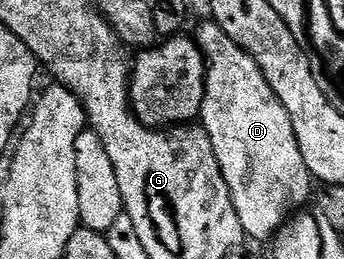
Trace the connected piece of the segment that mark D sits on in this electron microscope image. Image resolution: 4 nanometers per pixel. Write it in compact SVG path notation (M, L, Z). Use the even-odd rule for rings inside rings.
M215 21L207 22L194 35L207 59L207 87L198 119L210 137L210 145L214 145L214 157L218 157L222 177L226 177L226 185L230 189L234 209L238 209L238 221L242 221L245 236L249 240L268 241L293 213L305 206L303 203L307 199L309 202L314 191L314 180L306 169L306 161L302 161L302 149L298 149L298 137L294 137L290 117L256 62Z

